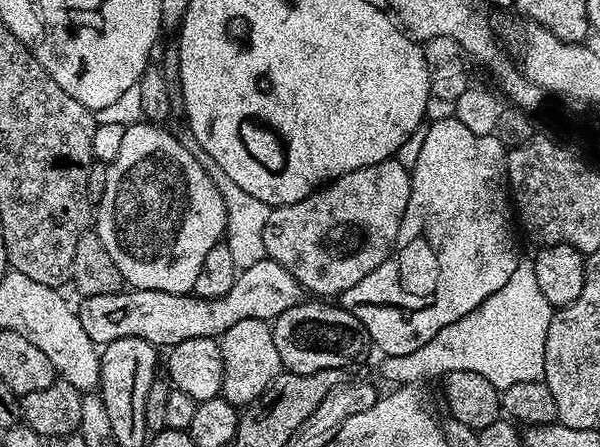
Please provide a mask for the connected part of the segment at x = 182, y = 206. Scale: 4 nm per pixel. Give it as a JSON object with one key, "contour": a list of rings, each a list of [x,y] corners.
{"contour":[[[142,120],[126,126],[125,135],[123,136],[123,145],[119,148],[119,156],[108,163],[109,171],[103,192],[99,196],[98,204],[95,206],[95,229],[99,240],[103,240],[103,248],[107,248],[111,260],[115,260],[115,268],[119,268],[122,279],[130,287],[138,290],[158,290],[159,292],[171,292],[172,294],[188,294],[192,291],[195,280],[203,268],[203,260],[215,248],[215,244],[226,237],[225,221],[227,220],[227,210],[224,207],[223,196],[220,195],[219,188],[216,187],[211,176],[203,170],[199,160],[193,155],[190,147],[185,147],[179,139],[173,134],[168,134],[160,125],[150,124]]]}

